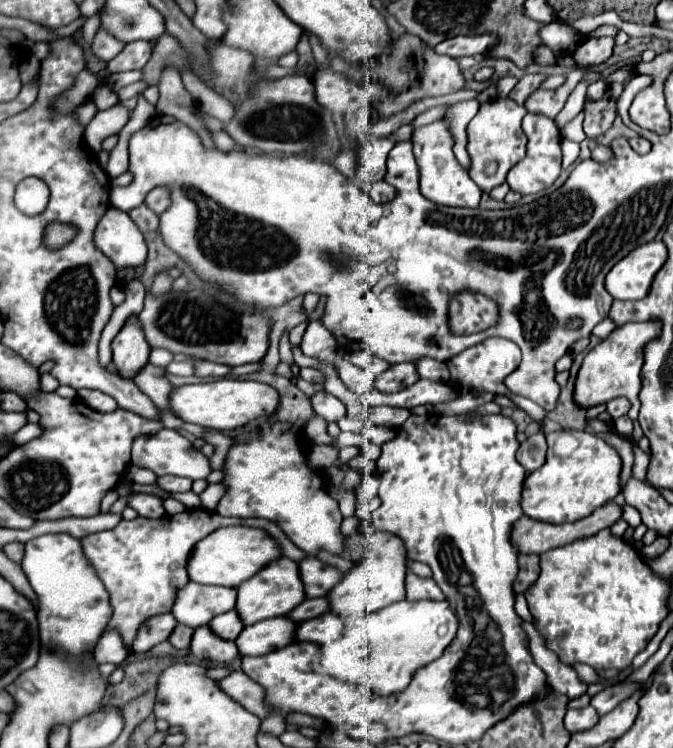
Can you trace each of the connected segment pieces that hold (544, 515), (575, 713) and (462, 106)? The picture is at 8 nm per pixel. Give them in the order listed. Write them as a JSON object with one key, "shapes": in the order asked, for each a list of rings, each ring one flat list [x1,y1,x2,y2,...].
{"shapes":[[[571,430,571,434,581,442,579,448,563,458,553,452,553,444,557,432,547,434,547,460,545,464,525,478,521,508,529,518,543,522,575,522,579,518,589,516,597,506,611,502,621,492,621,458,613,446,609,446,597,434,589,434,585,430]],[[591,705,582,709,568,709,565,714,565,728,569,732,583,732,583,730,593,728,597,720,599,720,599,714]],[[467,100,467,102,457,102,453,104,447,114,444,114,443,118,448,119,451,133,453,134,455,144,453,146,453,152,457,162,469,170,469,154,465,150,467,146,467,136,465,136,465,128,469,124,469,120,477,114,479,110,479,102,477,100]]]}

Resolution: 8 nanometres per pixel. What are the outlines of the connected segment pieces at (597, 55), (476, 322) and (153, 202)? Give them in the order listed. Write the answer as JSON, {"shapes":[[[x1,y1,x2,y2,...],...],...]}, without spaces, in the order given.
{"shapes":[[[593,38,593,40,585,40,577,46,577,50,573,52,577,66,585,66,585,64,603,64,611,54,613,54,613,38]],[[461,290,449,302,449,328,453,334,483,332,499,322,499,306,485,294]],[[165,186,151,190,151,192,147,194,147,198,145,198,145,204,147,204,153,212,161,214,161,212,163,212,165,208,169,208,169,204,171,204,171,190,165,188]]]}

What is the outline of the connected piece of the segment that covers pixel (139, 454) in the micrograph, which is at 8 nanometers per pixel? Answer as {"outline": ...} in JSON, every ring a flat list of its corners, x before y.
{"outline":[[159,430,157,434,151,436,139,436,133,442,133,464,141,466,141,468,149,468,157,476,161,474,183,476,183,478,191,478,191,480,199,480,199,478,207,478,211,472,209,460,191,446,191,442,187,438,183,438,177,430]]}

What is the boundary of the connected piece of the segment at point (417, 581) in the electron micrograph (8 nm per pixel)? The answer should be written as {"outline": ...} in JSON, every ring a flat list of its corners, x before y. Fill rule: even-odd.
{"outline":[[413,572,407,574,407,600,443,600,441,588,433,582,433,578,419,578]]}

